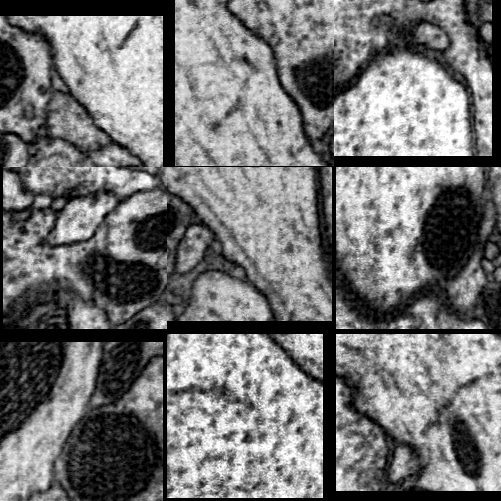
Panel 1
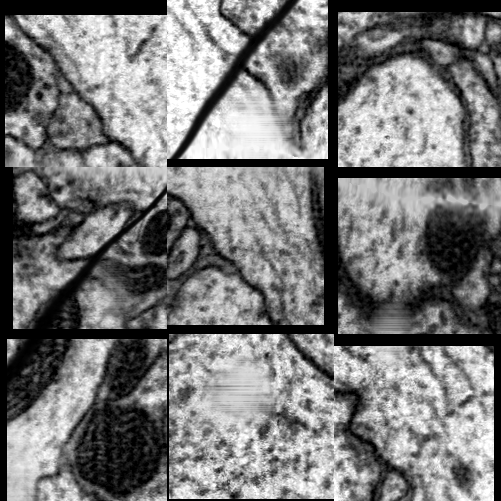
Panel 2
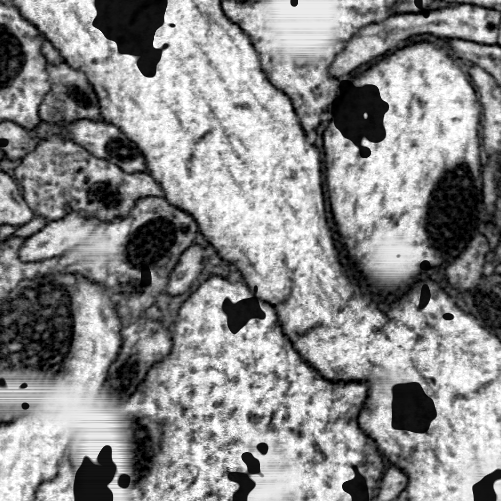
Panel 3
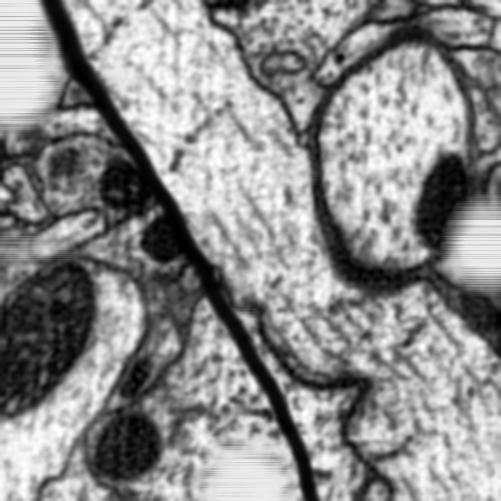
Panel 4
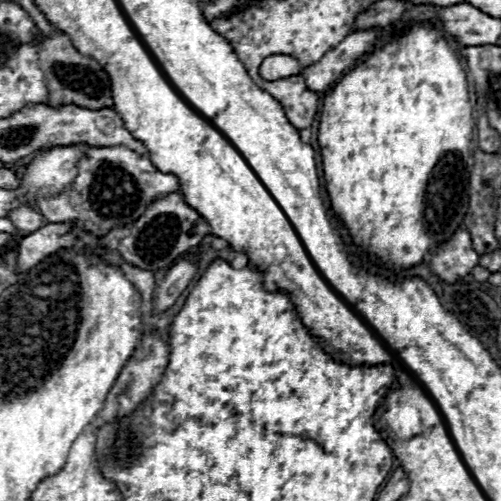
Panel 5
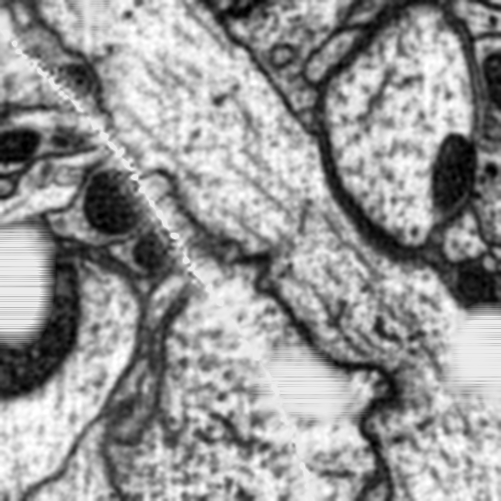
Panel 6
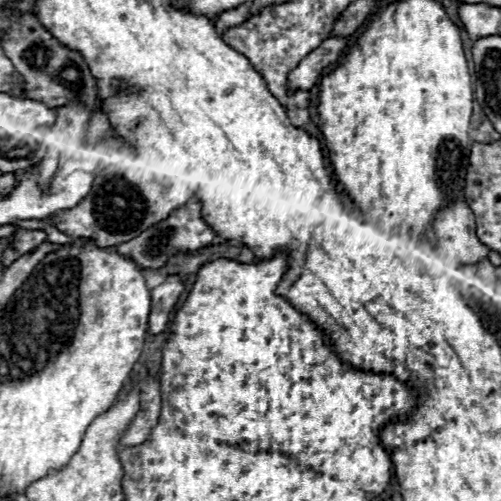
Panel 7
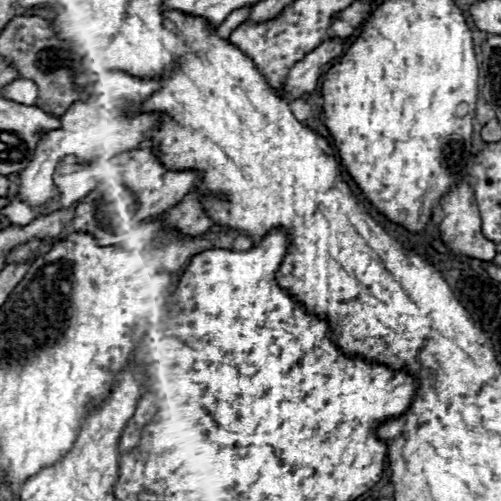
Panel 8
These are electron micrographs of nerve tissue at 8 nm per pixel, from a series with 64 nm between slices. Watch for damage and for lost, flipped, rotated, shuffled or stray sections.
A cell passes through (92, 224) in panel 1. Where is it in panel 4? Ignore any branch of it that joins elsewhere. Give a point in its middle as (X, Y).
(67, 233)

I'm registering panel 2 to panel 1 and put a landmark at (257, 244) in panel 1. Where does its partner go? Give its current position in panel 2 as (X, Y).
(251, 243)

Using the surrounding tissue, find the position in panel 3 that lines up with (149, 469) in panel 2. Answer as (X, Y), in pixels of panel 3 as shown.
(146, 472)

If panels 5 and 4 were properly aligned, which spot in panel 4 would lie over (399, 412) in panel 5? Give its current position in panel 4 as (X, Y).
(373, 426)

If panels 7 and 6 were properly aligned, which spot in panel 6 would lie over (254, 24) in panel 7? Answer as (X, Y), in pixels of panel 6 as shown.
(258, 22)

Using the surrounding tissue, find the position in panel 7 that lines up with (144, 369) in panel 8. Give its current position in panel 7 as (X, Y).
(147, 368)

